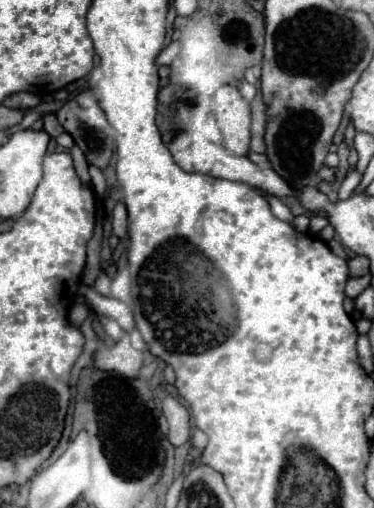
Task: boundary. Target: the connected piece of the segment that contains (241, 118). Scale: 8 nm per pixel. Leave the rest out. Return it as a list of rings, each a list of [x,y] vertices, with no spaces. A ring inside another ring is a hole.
[[[225,85],[215,93],[213,113],[223,133],[223,147],[233,155],[245,155],[251,137],[251,107],[235,85]]]

